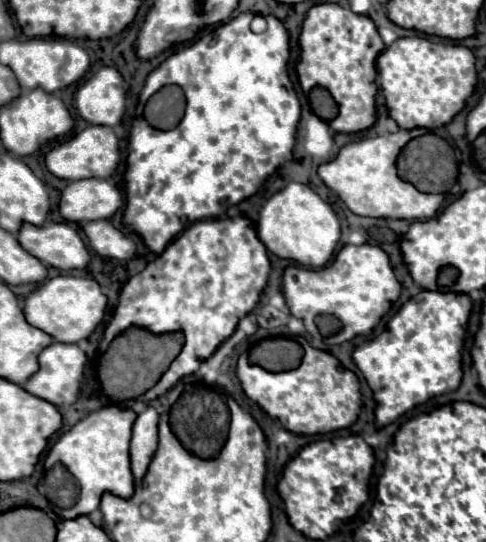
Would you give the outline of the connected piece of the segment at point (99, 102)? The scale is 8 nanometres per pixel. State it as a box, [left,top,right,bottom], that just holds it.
[75,67,125,125]

